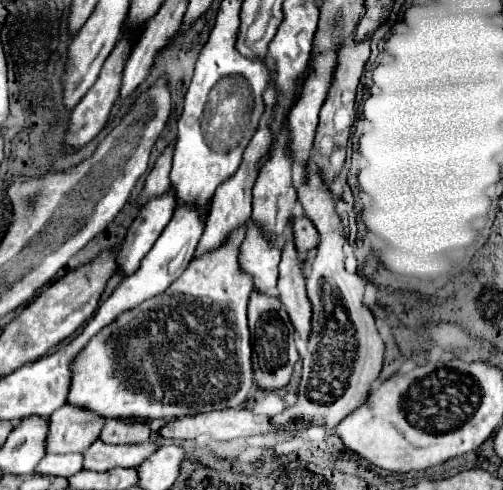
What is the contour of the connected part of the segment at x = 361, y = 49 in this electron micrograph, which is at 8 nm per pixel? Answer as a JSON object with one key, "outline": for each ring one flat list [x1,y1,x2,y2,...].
{"outline":[[348,38,338,48,334,78,332,78,326,102,322,104,322,110,320,110,320,122,318,122,318,130,316,130,316,138,314,138,314,150,312,150,312,162,318,164,322,168,322,172,326,172,326,182,332,180,340,172,340,168,344,164,350,126,354,122,356,86,358,86,358,80,362,76,362,70,366,66,368,58,370,58,370,38,364,38,360,42,354,40,354,38]]}

